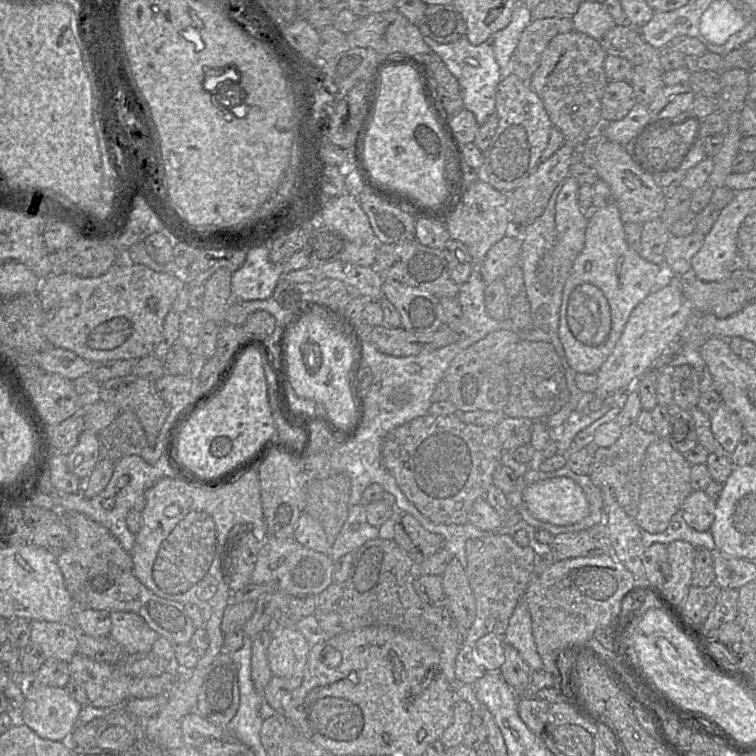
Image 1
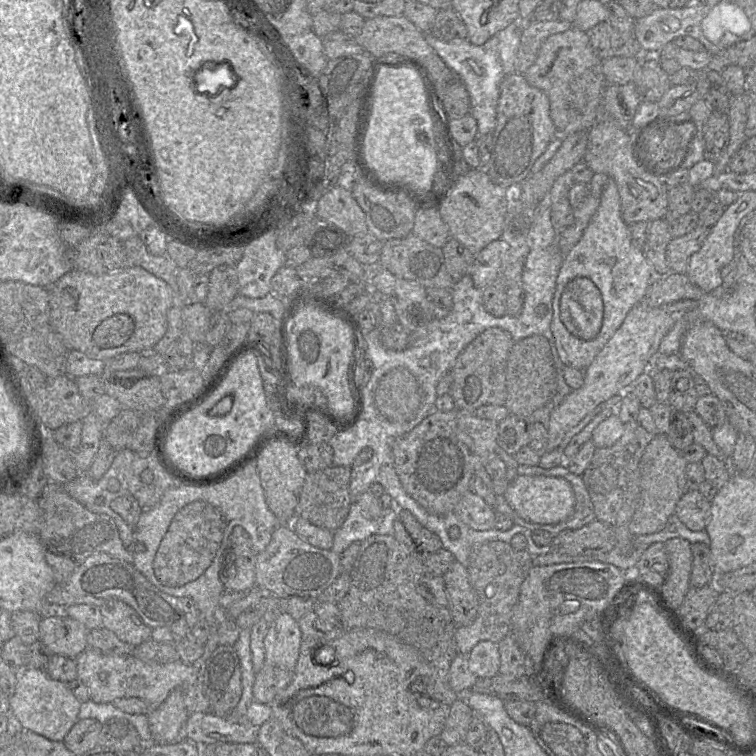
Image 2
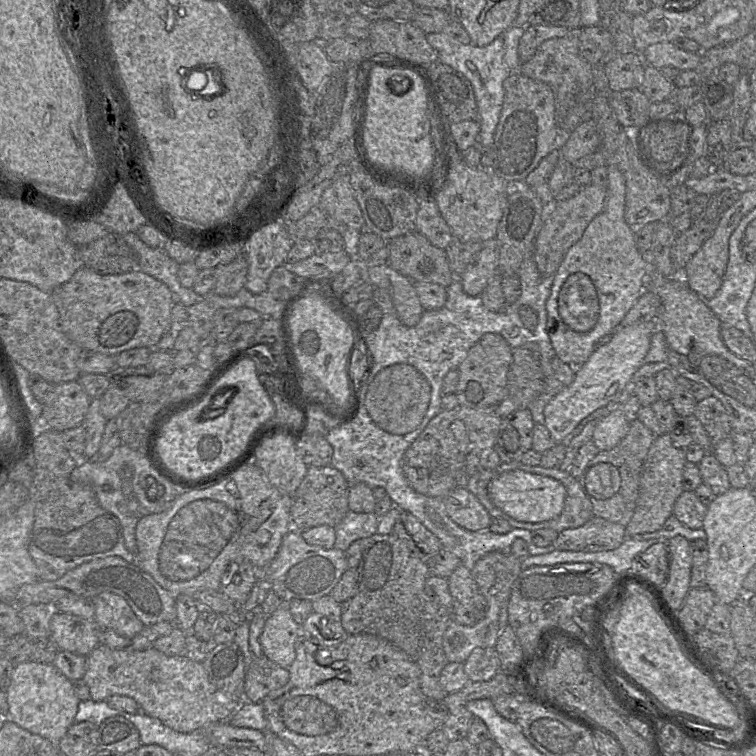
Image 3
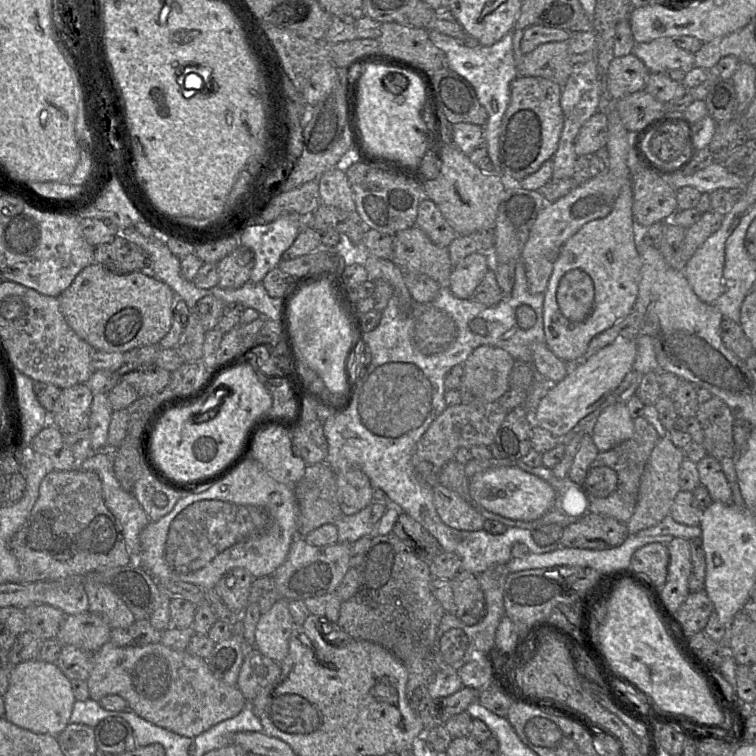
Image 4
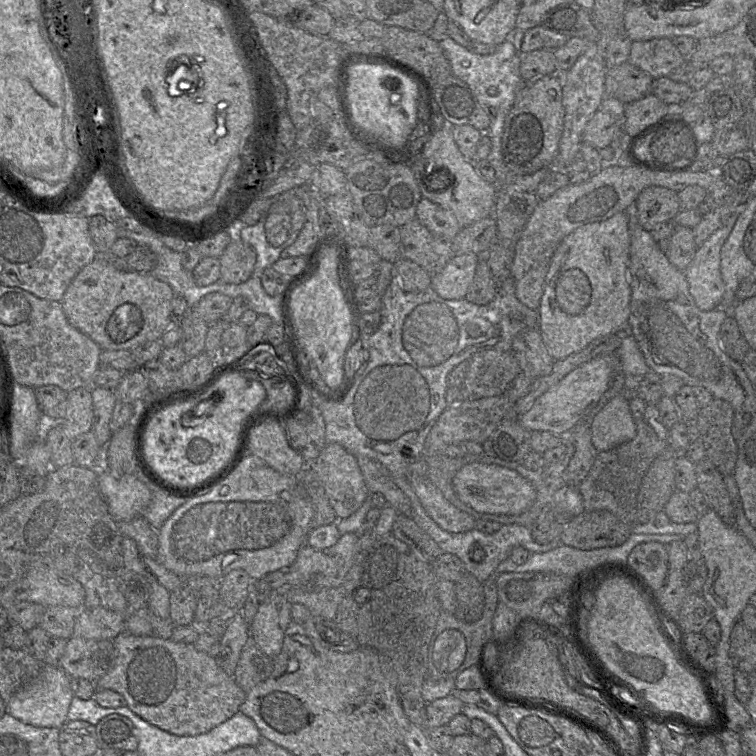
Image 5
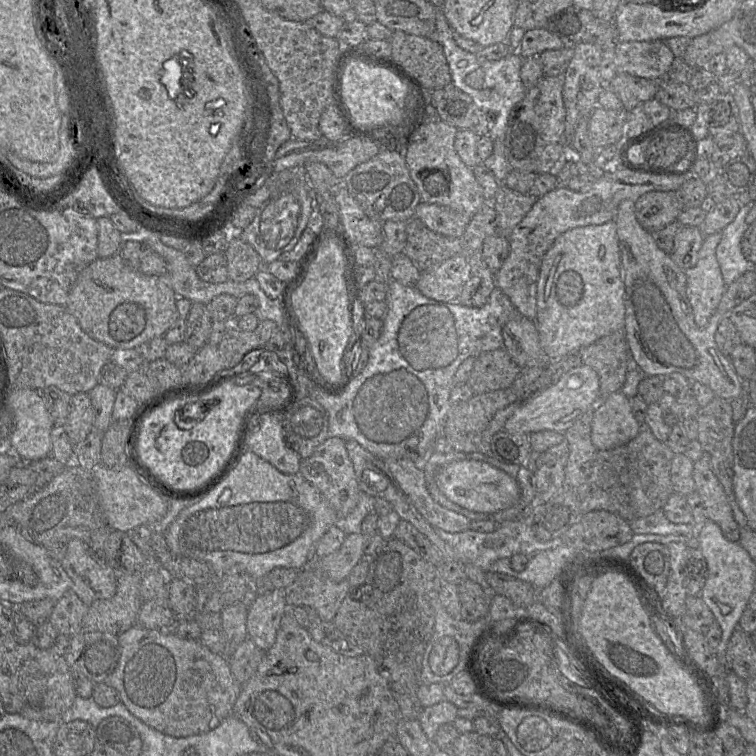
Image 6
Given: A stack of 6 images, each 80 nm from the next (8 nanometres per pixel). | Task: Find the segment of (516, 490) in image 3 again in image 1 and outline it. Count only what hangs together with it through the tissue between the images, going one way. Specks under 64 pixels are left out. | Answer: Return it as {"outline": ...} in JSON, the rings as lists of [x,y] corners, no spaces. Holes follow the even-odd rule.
{"outline":[[[556,477],[527,485],[523,501],[531,515],[554,526],[569,526],[589,514],[581,487],[569,477]]]}

